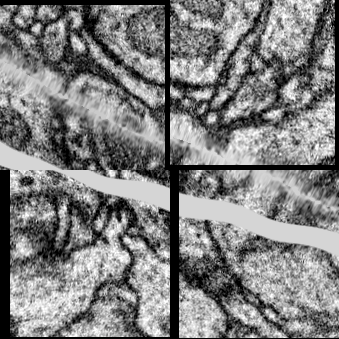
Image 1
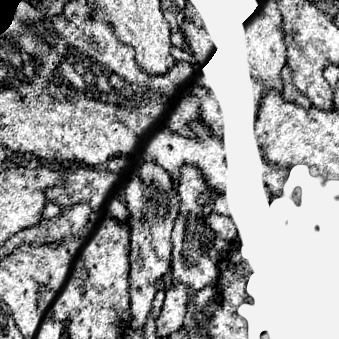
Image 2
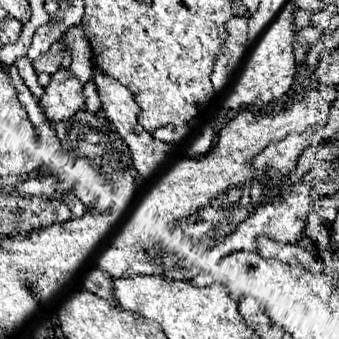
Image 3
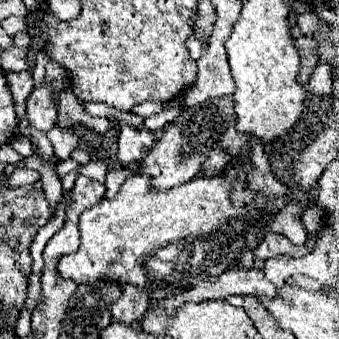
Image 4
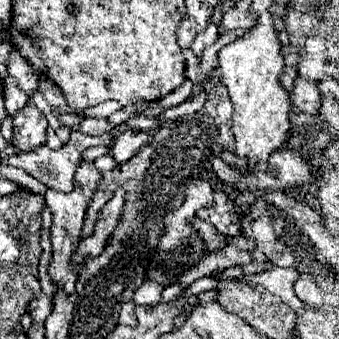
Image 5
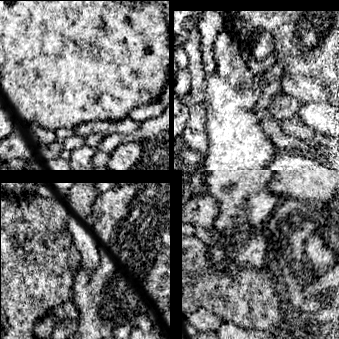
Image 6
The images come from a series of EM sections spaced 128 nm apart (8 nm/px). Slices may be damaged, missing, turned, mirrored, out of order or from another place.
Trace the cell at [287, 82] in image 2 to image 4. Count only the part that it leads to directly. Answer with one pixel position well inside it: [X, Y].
[130, 307]

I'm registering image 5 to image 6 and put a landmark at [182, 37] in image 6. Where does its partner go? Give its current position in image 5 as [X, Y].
[183, 26]

